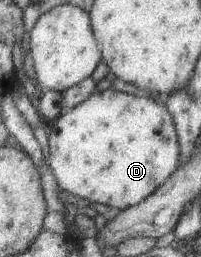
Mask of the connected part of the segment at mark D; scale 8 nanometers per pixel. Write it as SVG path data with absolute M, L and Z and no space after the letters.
M112 88L59 114L47 138L47 162L60 190L119 210L152 195L180 165L174 122L163 101Z

